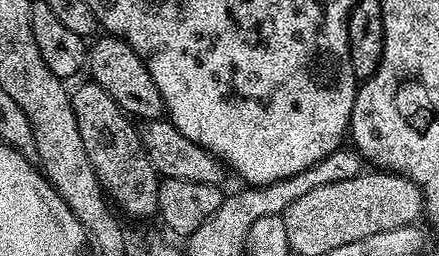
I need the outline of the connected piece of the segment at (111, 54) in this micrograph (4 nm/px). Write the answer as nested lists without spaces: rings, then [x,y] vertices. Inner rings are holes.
[[[102,35],[93,44],[88,49],[89,80],[104,87],[104,91],[108,91],[108,95],[112,95],[112,99],[116,99],[118,106],[129,113],[131,118],[142,123],[159,120],[166,112],[164,99],[160,99],[160,91],[157,90],[156,83],[152,83],[152,75],[148,75],[148,67],[140,55],[132,51],[127,41],[118,37]]]

